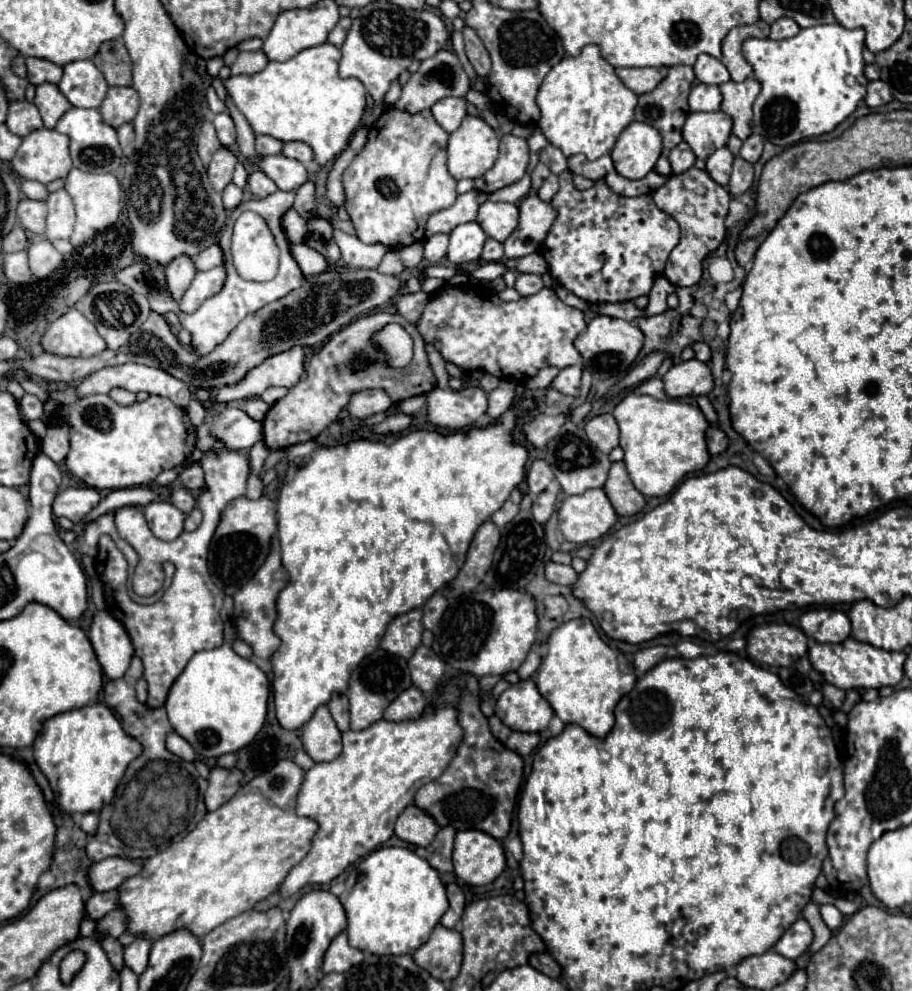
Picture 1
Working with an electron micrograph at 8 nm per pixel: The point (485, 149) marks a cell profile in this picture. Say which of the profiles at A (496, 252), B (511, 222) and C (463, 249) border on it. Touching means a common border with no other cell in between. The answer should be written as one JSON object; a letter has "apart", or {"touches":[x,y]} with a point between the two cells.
{"A":"apart","B":"apart","C":"apart"}

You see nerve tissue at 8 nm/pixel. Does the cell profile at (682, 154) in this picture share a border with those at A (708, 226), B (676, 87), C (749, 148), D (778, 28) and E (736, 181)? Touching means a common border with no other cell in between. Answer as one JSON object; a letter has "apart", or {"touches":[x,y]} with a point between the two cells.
{"A":{"touches":[684,171]},"B":{"touches":[674,146]},"C":"apart","D":"apart","E":"apart"}

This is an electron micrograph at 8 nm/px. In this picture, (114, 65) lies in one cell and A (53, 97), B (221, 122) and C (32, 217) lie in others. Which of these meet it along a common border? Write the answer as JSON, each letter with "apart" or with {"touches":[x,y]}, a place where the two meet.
{"A":"apart","B":"apart","C":"apart"}

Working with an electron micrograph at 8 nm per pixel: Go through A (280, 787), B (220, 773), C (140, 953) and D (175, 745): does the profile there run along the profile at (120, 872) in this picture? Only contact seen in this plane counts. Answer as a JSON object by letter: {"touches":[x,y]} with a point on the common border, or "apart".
{"A":{"touches":[134,875]},"B":"apart","C":"apart","D":"apart"}

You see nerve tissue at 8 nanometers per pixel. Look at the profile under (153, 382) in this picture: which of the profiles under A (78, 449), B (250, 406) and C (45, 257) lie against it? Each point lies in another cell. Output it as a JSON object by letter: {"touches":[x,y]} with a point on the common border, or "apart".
{"A":{"touches":[86,396]},"B":"apart","C":"apart"}

